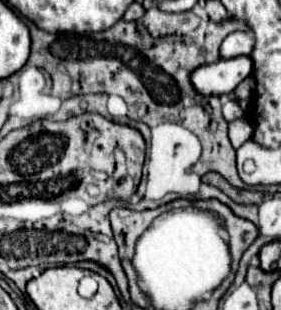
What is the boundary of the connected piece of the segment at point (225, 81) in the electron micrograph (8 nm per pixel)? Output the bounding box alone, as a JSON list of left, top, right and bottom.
[192,57,252,97]

